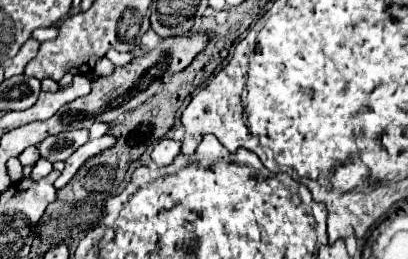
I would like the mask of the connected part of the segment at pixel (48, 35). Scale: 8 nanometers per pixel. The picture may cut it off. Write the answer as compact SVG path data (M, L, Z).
M42 27L42 29L36 29L34 33L32 33L32 37L36 39L36 41L40 41L40 43L44 43L44 41L52 41L52 39L56 39L58 37L58 27Z

